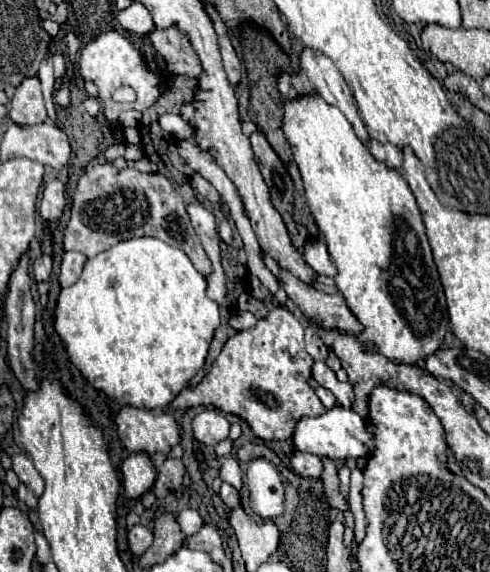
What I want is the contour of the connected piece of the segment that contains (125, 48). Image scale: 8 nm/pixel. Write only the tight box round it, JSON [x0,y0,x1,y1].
[79,30,167,122]

